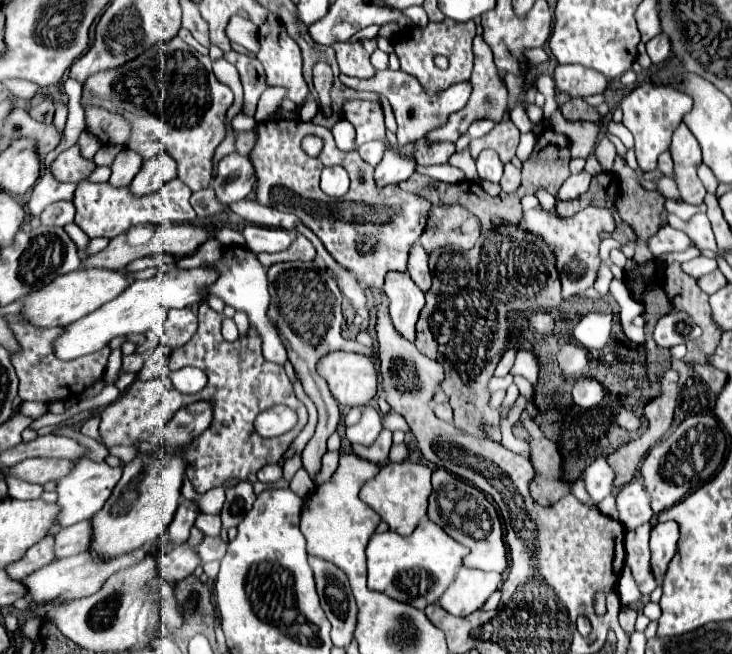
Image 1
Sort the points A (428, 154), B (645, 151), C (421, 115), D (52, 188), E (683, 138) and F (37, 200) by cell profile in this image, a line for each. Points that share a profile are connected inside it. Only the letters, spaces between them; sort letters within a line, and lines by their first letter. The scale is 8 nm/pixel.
A
B
C
D F
E

